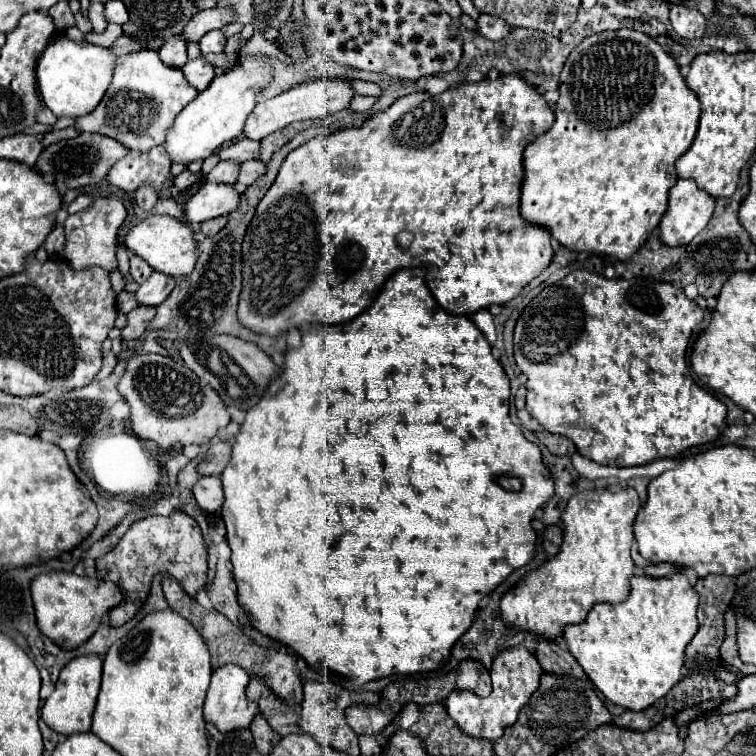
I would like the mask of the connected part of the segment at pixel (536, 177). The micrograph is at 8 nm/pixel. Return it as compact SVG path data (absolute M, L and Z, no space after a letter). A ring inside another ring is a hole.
M619 29L619 31L603 31L597 35L591 35L583 39L567 57L565 67L559 77L559 101L555 105L555 123L549 131L539 135L539 139L531 141L525 147L525 177L523 177L523 195L521 195L521 215L531 221L539 223L551 229L551 235L567 249L571 251L587 251L595 255L611 255L615 259L629 259L651 235L651 231L659 225L665 209L667 209L667 193L677 183L677 171L675 161L683 151L687 151L687 145L691 145L697 125L699 125L699 113L701 103L693 91L689 91L677 61L649 35L631 31L631 29Z

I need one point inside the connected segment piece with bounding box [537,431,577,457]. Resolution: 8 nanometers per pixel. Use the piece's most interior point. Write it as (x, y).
(557, 445)

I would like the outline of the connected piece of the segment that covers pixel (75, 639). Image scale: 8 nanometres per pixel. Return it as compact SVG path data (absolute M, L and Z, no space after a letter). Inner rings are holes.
M49 571L37 575L31 581L31 597L39 629L63 649L75 649L85 643L99 627L101 617L123 601L123 593L115 583L99 577L81 577L71 571Z

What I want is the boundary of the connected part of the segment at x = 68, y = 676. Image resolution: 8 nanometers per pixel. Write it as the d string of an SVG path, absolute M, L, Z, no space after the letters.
M83 655L83 657L71 659L63 667L59 681L55 685L55 693L47 697L41 707L41 717L47 725L51 725L51 729L63 735L89 731L93 721L93 711L97 705L99 687L101 687L101 665L103 665L103 659L99 655Z

